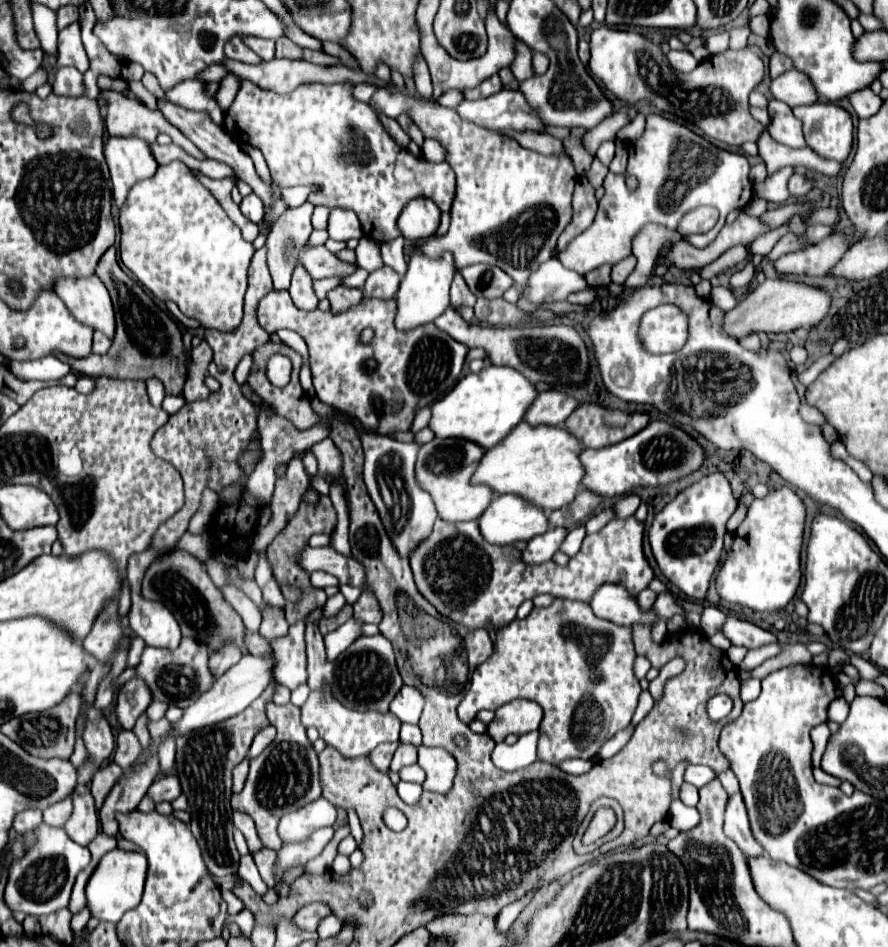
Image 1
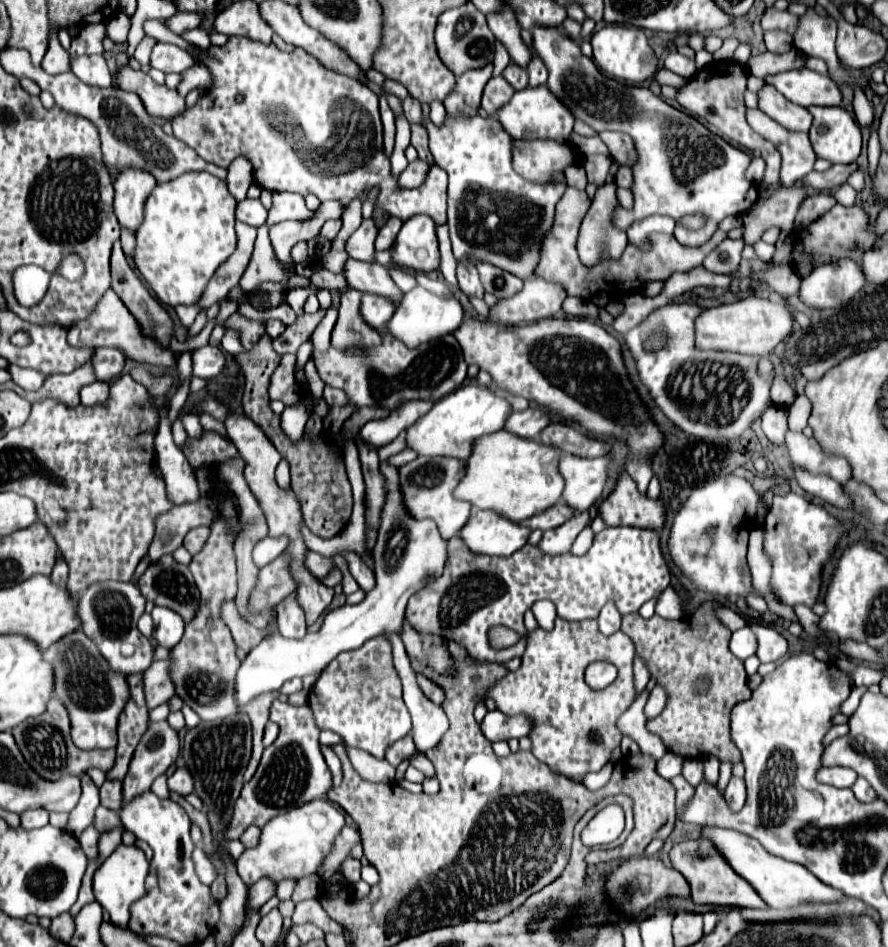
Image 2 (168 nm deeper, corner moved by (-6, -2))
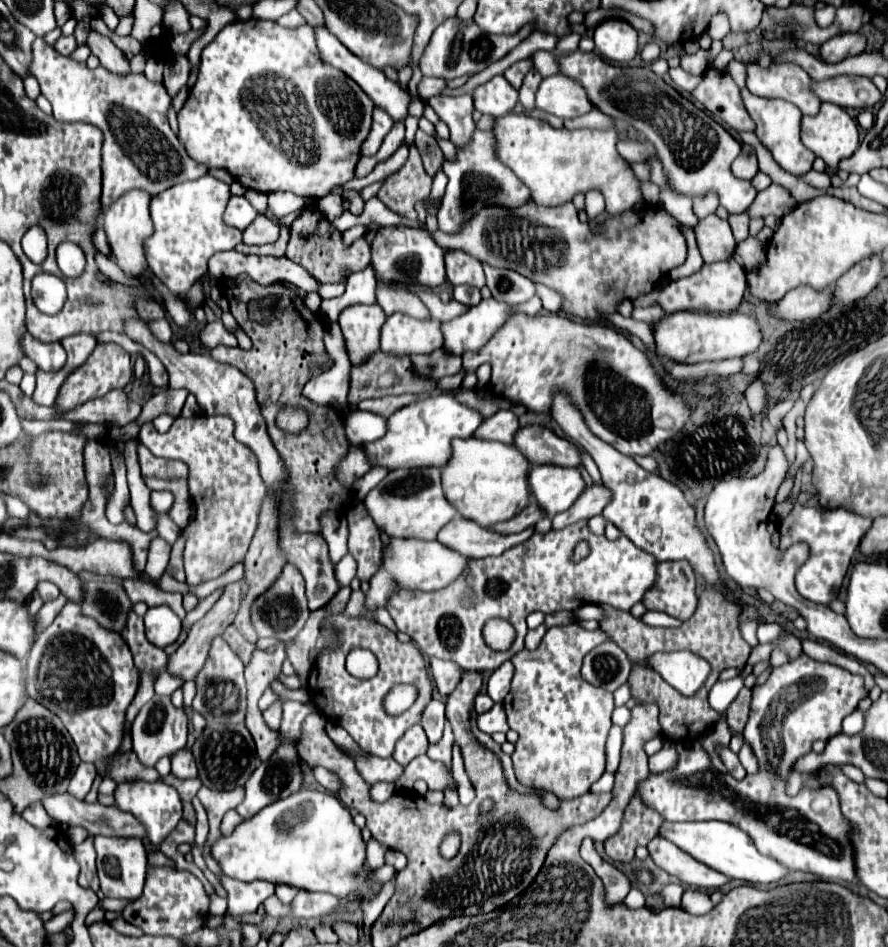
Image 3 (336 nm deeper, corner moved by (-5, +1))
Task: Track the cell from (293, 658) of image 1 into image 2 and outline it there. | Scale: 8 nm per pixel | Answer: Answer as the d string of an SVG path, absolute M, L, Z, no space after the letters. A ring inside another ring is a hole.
M294 593L286 597L282 603L278 603L278 629L282 637L304 637L306 635L304 611L296 603Z

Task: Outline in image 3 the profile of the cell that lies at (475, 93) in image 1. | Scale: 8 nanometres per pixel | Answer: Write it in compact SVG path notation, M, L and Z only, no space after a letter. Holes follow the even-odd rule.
M493 76L489 82L473 90L473 106L481 114L505 116L517 104L517 90L501 76Z

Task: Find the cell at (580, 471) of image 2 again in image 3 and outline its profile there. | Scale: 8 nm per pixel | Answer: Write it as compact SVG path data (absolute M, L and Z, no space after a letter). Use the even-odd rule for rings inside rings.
M533 466L527 476L531 498L545 510L547 516L567 510L585 490L585 480L579 468L561 466Z

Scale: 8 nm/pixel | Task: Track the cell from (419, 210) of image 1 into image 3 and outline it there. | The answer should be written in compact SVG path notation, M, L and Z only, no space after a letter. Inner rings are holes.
M381 228L377 230L371 242L371 268L375 270L375 278L383 284L399 284L399 286L425 286L437 288L445 284L445 264L443 264L443 248L433 242L433 238L425 230L411 228Z

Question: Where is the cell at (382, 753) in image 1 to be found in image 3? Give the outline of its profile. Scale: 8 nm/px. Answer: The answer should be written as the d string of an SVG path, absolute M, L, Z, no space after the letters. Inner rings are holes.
M415 724L415 726L409 728L409 730L403 734L403 738L397 742L393 758L395 758L401 766L405 766L405 764L411 762L415 756L425 754L425 752L427 752L427 746L429 746L429 742L427 742L425 730L423 730L419 724Z

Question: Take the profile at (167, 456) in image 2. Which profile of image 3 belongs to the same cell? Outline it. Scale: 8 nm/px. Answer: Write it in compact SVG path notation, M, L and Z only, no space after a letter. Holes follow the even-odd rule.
M151 492L151 508L155 512L167 512L173 504L171 492Z

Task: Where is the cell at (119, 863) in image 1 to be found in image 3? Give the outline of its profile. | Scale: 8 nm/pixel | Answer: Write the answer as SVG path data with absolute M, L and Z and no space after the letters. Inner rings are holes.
M93 838L97 852L97 872L101 880L101 890L107 898L139 898L143 892L145 872L147 872L147 852L139 838Z

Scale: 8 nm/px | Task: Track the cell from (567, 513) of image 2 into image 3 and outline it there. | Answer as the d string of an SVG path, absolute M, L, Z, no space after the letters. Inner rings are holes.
M529 502L515 518L505 520L505 522L497 522L493 526L489 526L489 530L497 530L497 534L515 534L525 530L527 526L537 524L539 518L543 518L545 514L539 510L539 506L535 502Z

